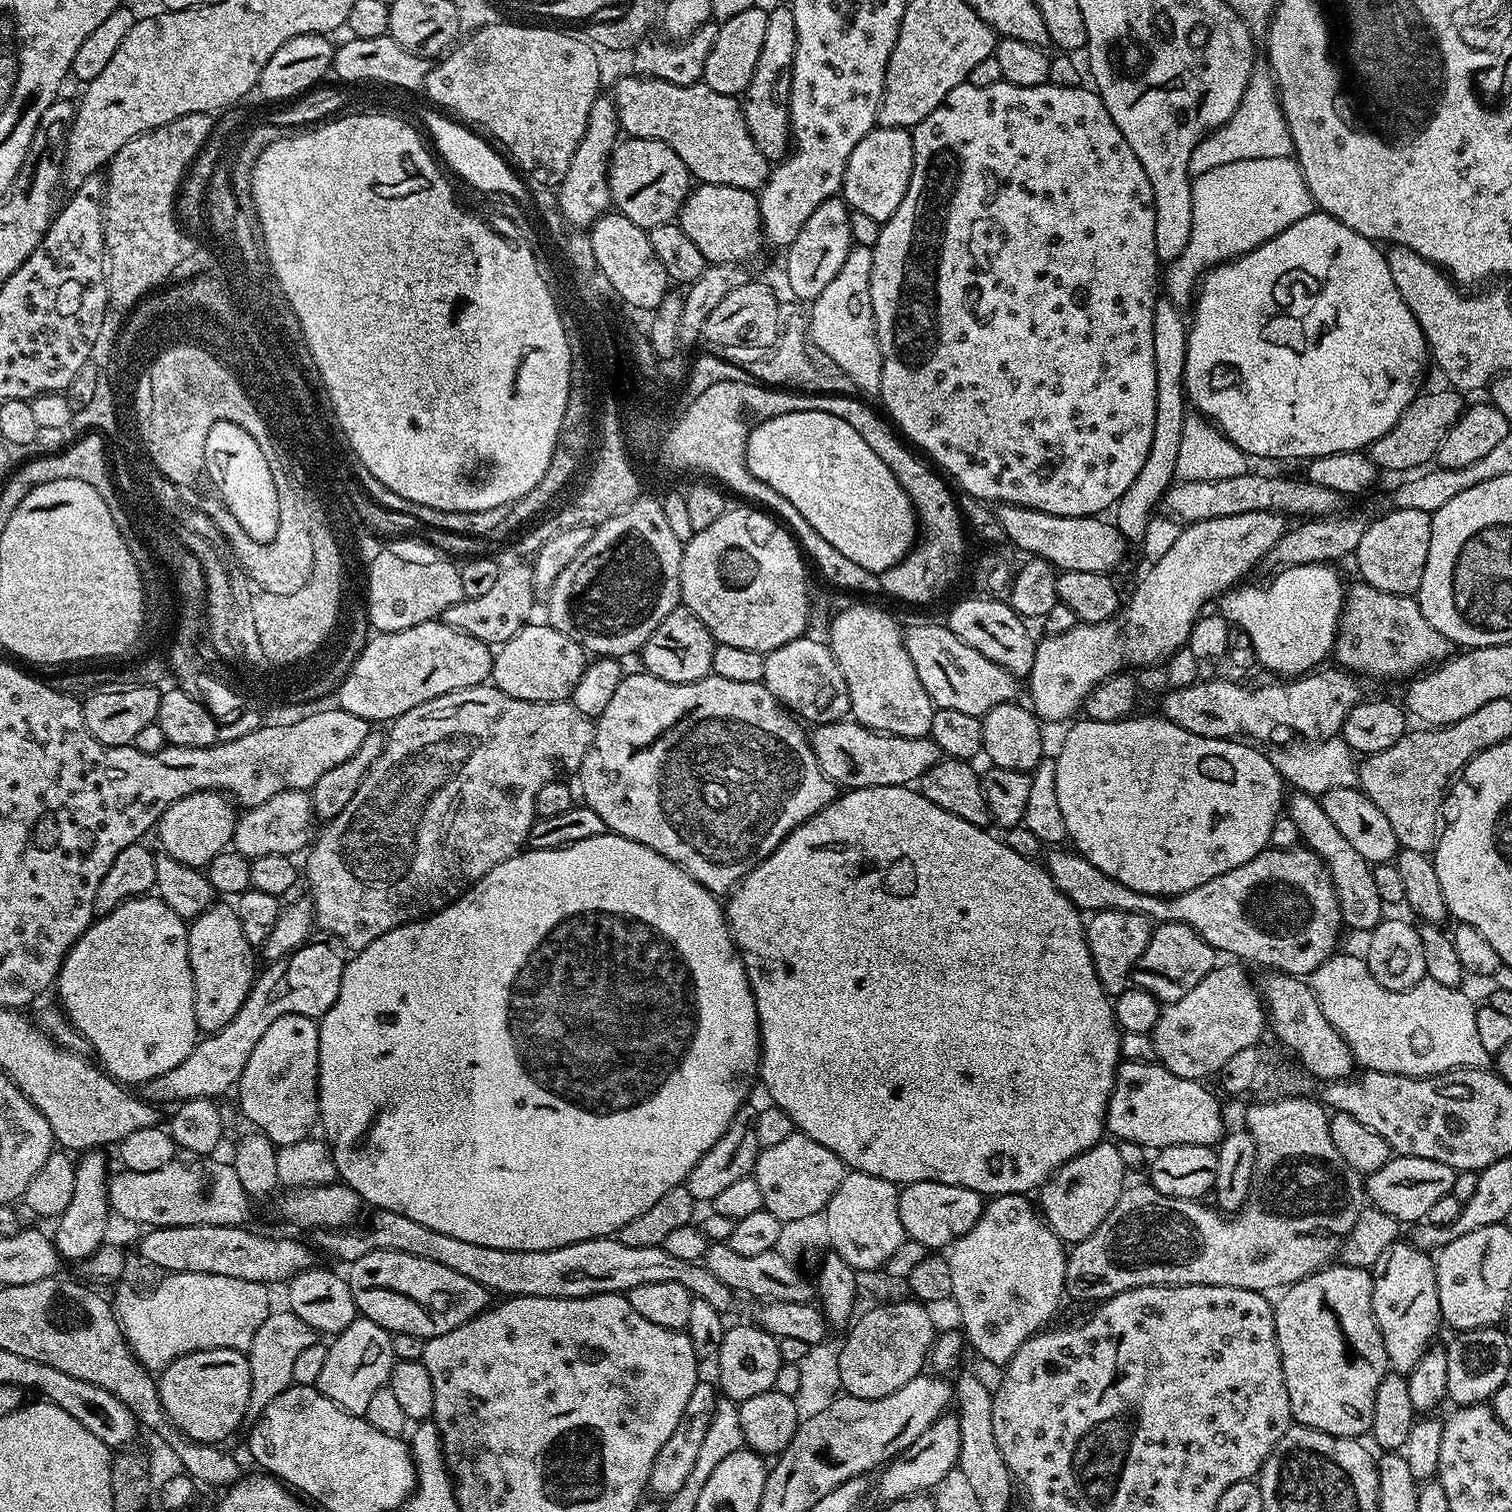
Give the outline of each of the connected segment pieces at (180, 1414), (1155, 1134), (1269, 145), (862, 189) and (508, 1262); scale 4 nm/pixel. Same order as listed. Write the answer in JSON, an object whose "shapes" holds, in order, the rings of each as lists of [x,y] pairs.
{"shapes":[[[[211,1348],[180,1356],[162,1369],[158,1383],[168,1419],[199,1444],[219,1445],[240,1423],[245,1423],[250,1402],[250,1366],[243,1352]]],[[[1125,1059],[1116,1069],[1116,1084],[1108,1099],[1107,1131],[1113,1132],[1117,1141],[1133,1140],[1151,1150],[1179,1144],[1219,1145],[1226,1135],[1224,1112],[1206,1085],[1199,1080],[1178,1078],[1159,1062]]],[[[1268,70],[1253,71],[1250,82],[1242,94],[1242,102],[1238,102],[1238,110],[1230,114],[1230,118],[1215,132],[1211,132],[1198,146],[1194,146],[1194,154],[1190,154],[1189,173],[1193,177],[1206,174],[1206,170],[1215,170],[1217,166],[1230,166],[1230,162],[1246,162],[1246,158],[1286,158],[1293,155],[1292,139],[1286,118],[1282,114],[1280,98],[1276,90],[1276,81]]],[[[874,127],[866,138],[862,138],[862,142],[858,142],[858,146],[854,146],[854,154],[850,154],[846,162],[842,199],[851,211],[885,222],[906,197],[913,166],[911,131],[906,128]]],[[[380,1210],[375,1215],[369,1228],[353,1226],[317,1231],[315,1247],[337,1256],[343,1262],[362,1258],[362,1254],[370,1254],[376,1248],[392,1248],[395,1252],[430,1258],[430,1262],[438,1262],[486,1286],[489,1293],[501,1292],[499,1295],[504,1298],[582,1298],[607,1292],[626,1294],[634,1290],[634,1286],[646,1286],[646,1282],[678,1282],[690,1290],[693,1298],[710,1302],[710,1306],[721,1314],[728,1314],[732,1308],[734,1293],[726,1282],[714,1278],[704,1263],[673,1258],[666,1254],[663,1246],[626,1246],[618,1238],[601,1238],[574,1242],[554,1250],[498,1250],[494,1246],[462,1242],[462,1238],[450,1238],[450,1234],[438,1234],[438,1230],[430,1230],[430,1226],[422,1226],[422,1222],[414,1222],[414,1218],[406,1218],[397,1212]]]]}

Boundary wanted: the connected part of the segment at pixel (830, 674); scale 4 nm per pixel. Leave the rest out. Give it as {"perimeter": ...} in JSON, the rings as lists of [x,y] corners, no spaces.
{"perimeter":[[[800,637],[767,653],[764,657],[762,683],[777,701],[807,723],[829,724],[845,719],[851,711],[845,678],[827,643],[810,637]]]}

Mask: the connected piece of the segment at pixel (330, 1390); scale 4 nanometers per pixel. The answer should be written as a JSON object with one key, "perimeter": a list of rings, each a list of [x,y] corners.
{"perimeter":[[[363,1318],[350,1322],[346,1330],[335,1333],[333,1340],[336,1341],[328,1344],[326,1363],[322,1366],[322,1374],[318,1374],[315,1387],[347,1412],[363,1416],[366,1405],[370,1403],[370,1397],[387,1385],[392,1365],[397,1361],[392,1338],[393,1333],[378,1326],[378,1322]]]}

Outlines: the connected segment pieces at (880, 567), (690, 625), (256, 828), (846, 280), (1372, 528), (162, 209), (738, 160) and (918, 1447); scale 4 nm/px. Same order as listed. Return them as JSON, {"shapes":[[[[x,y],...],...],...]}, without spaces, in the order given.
{"shapes":[[[[807,410],[770,418],[756,425],[749,434],[744,457],[754,480],[766,482],[766,486],[784,496],[786,502],[802,514],[805,525],[822,534],[831,551],[846,554],[850,561],[862,566],[862,570],[882,573],[903,559],[917,543],[918,513],[906,490],[902,490],[890,466],[862,442],[858,430],[842,418],[834,418],[834,414]]],[[[677,606],[662,619],[645,642],[642,668],[654,678],[662,678],[666,682],[698,682],[711,673],[716,646],[706,625],[690,609]]],[[[307,791],[279,792],[274,794],[274,798],[266,798],[266,802],[247,809],[237,819],[231,847],[249,862],[254,858],[262,858],[262,854],[292,856],[296,852],[303,853],[313,835],[312,820],[314,821],[312,797]]],[[[854,246],[846,254],[846,262],[842,262],[842,270],[834,274],[830,286],[818,294],[816,300],[811,301],[810,315],[807,317],[807,331],[810,340],[818,350],[825,351],[853,380],[855,387],[868,398],[879,397],[882,386],[882,354],[876,341],[876,323],[872,317],[872,303],[870,302],[870,270],[874,266],[872,249],[866,246]]],[[[1393,507],[1391,511],[1369,523],[1366,534],[1362,534],[1362,542],[1356,547],[1354,561],[1363,583],[1386,590],[1386,594],[1412,596],[1420,590],[1422,570],[1430,550],[1432,517],[1422,510]]],[[[207,112],[182,114],[182,118],[166,122],[166,126],[140,134],[140,142],[132,144],[132,156],[126,158],[126,164],[108,161],[104,186],[104,242],[108,257],[106,293],[113,309],[135,309],[145,296],[160,288],[156,280],[160,280],[173,264],[192,249],[192,244],[181,236],[182,224],[176,211],[176,196],[180,193],[180,183],[188,173],[188,167],[204,149],[213,127],[213,117]]],[[[627,75],[617,82],[614,99],[621,129],[629,137],[657,140],[670,146],[670,150],[674,150],[674,154],[678,154],[678,158],[686,162],[693,181],[702,184],[738,186],[747,192],[756,192],[767,182],[770,162],[760,153],[758,146],[754,146],[750,130],[746,126],[744,109],[737,97],[718,94],[718,90],[710,90],[710,86],[703,82],[690,86],[674,86],[672,82],[662,82],[649,76]]],[[[945,1414],[937,1418],[906,1451],[901,1452],[899,1456],[893,1456],[883,1465],[879,1473],[880,1481],[874,1484],[874,1492],[876,1488],[877,1494],[884,1502],[931,1493],[938,1486],[938,1482],[959,1463],[960,1421],[955,1415]]]]}

